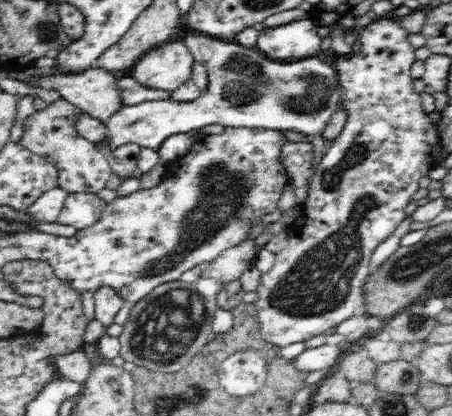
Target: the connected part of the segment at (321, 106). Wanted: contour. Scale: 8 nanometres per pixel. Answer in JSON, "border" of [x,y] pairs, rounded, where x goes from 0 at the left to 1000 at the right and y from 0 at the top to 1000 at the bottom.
{"border":[[[412,82],[400,96],[425,127],[427,144],[456,163],[460,197],[451,221],[434,240],[405,250],[376,236],[270,257],[237,288],[232,334],[208,339],[210,356],[237,370],[274,346],[305,346],[350,368],[374,327],[434,315],[465,298],[650,313],[688,332],[715,315],[743,269],[752,231],[748,180],[721,132],[624,149],[593,142],[560,113],[469,87]]]}

